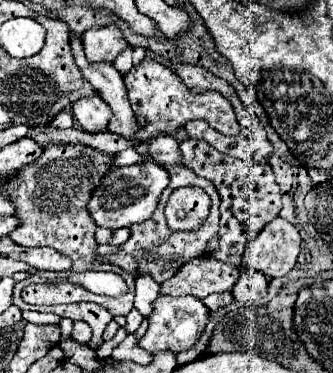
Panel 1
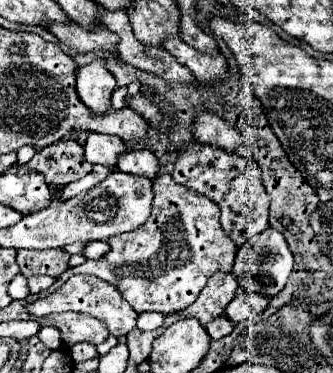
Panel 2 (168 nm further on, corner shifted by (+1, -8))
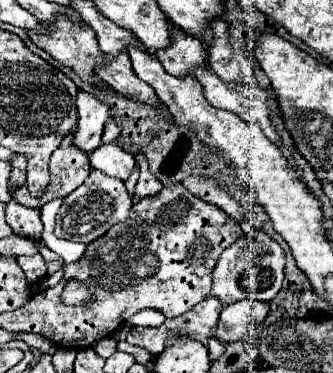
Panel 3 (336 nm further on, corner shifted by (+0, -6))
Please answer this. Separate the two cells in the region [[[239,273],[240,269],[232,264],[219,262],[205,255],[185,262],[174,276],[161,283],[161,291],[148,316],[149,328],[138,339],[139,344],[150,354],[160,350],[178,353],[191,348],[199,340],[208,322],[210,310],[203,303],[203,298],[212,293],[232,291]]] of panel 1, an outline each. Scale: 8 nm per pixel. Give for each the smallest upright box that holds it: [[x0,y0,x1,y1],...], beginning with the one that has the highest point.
[[161,256,240,300],[138,293,210,354]]

